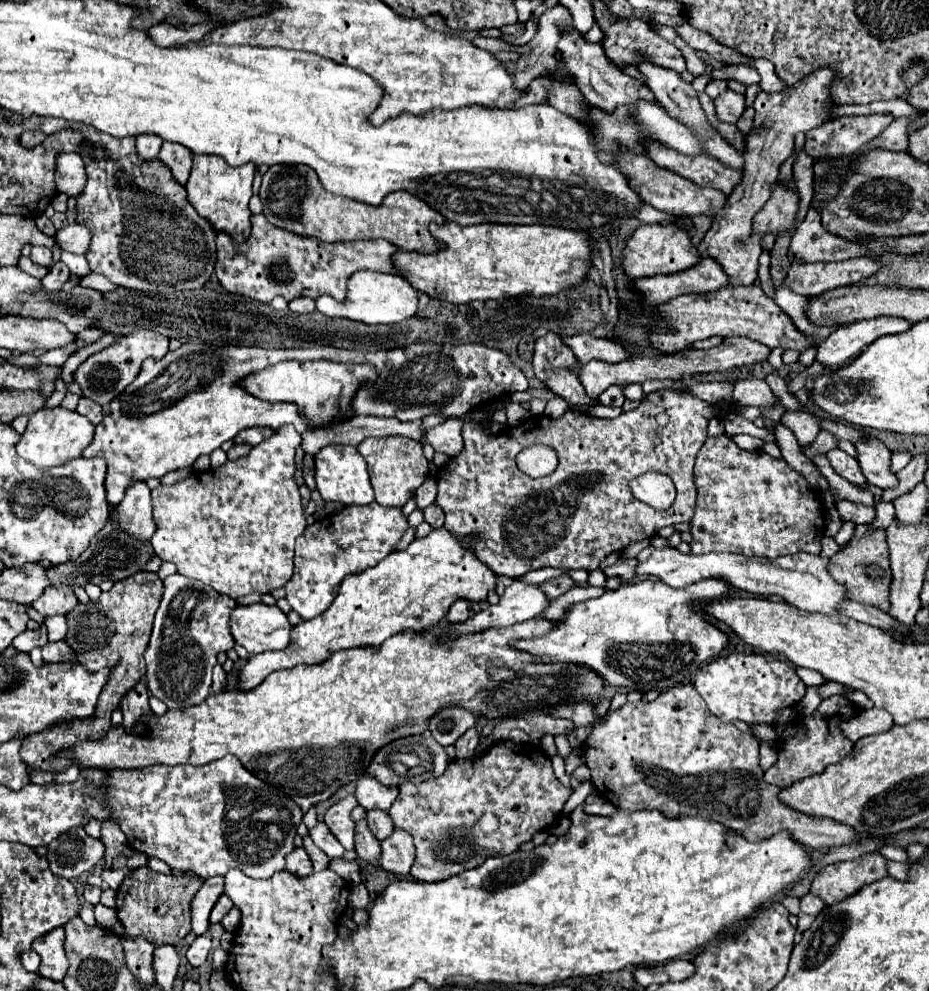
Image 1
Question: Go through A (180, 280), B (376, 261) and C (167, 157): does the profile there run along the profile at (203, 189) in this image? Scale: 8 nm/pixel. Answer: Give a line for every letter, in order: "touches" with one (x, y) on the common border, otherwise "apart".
A: touches (197, 211)
B: touches (235, 241)
C: touches (190, 169)

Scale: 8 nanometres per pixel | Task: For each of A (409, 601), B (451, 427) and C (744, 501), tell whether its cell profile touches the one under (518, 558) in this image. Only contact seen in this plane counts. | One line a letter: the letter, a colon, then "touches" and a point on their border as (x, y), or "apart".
A: touches (471, 550)
B: touches (461, 440)
C: touches (693, 480)

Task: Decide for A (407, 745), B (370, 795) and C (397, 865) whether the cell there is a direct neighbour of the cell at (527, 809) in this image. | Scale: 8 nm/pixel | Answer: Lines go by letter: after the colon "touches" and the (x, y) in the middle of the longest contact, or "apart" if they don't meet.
A: touches (425, 780)
B: touches (394, 800)
C: touches (413, 844)

